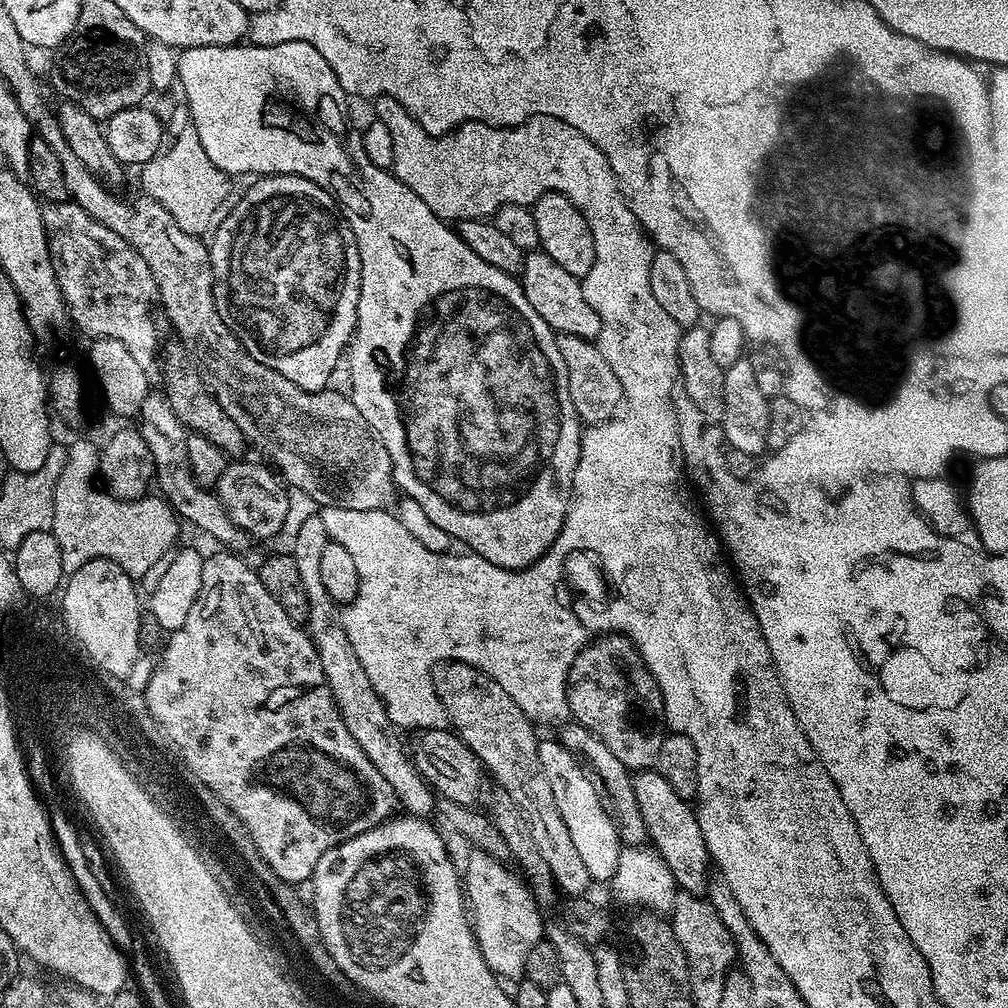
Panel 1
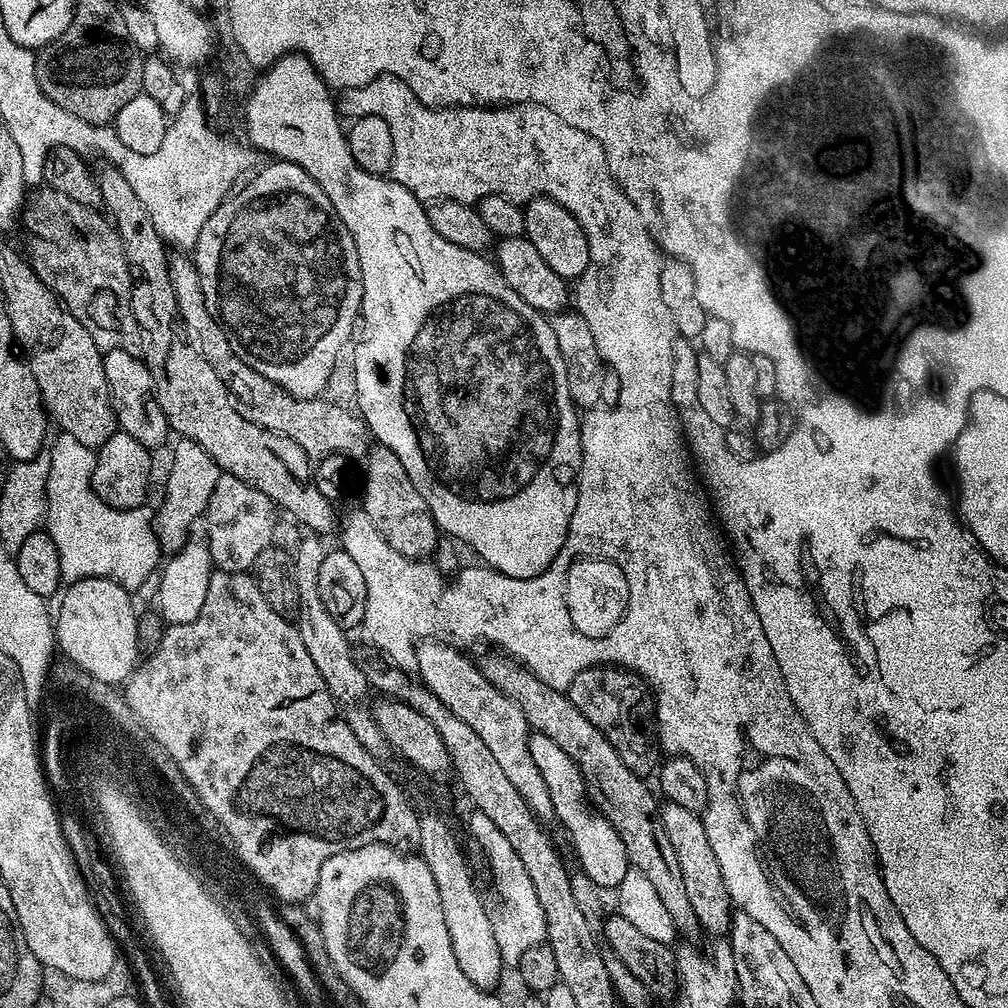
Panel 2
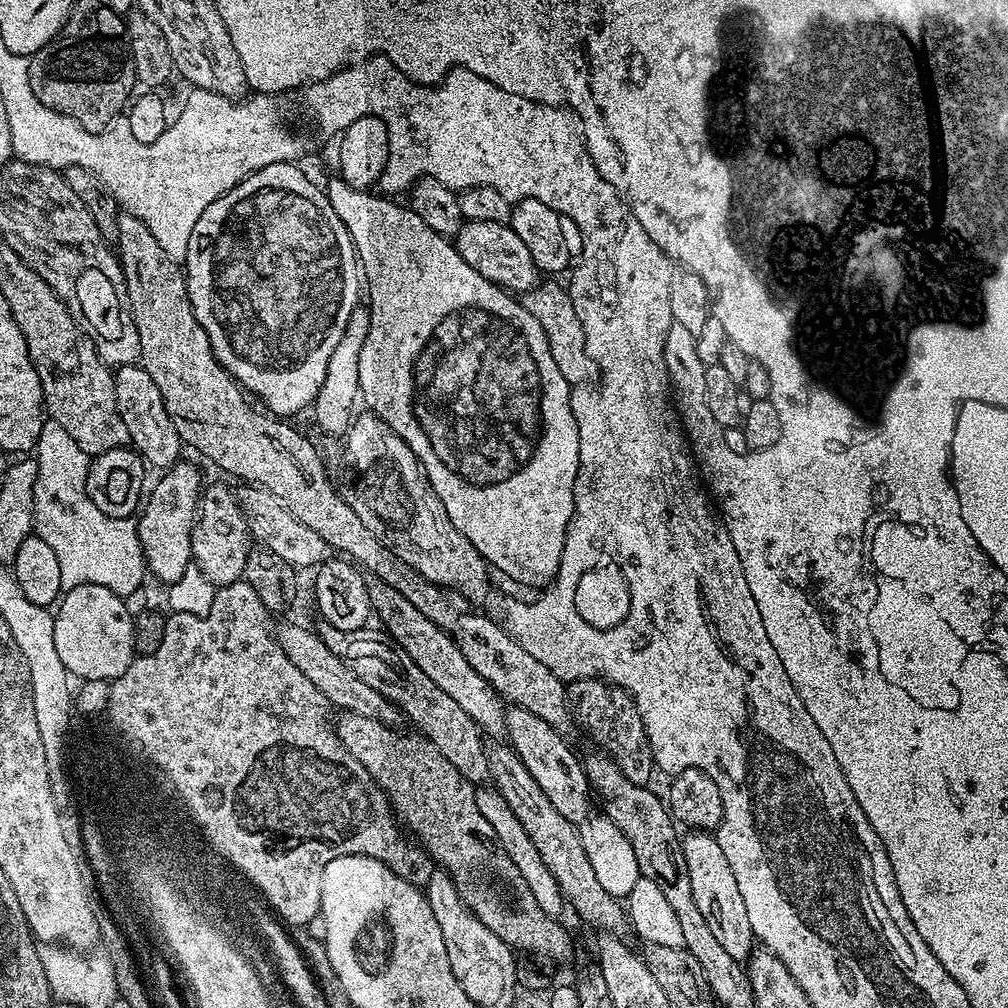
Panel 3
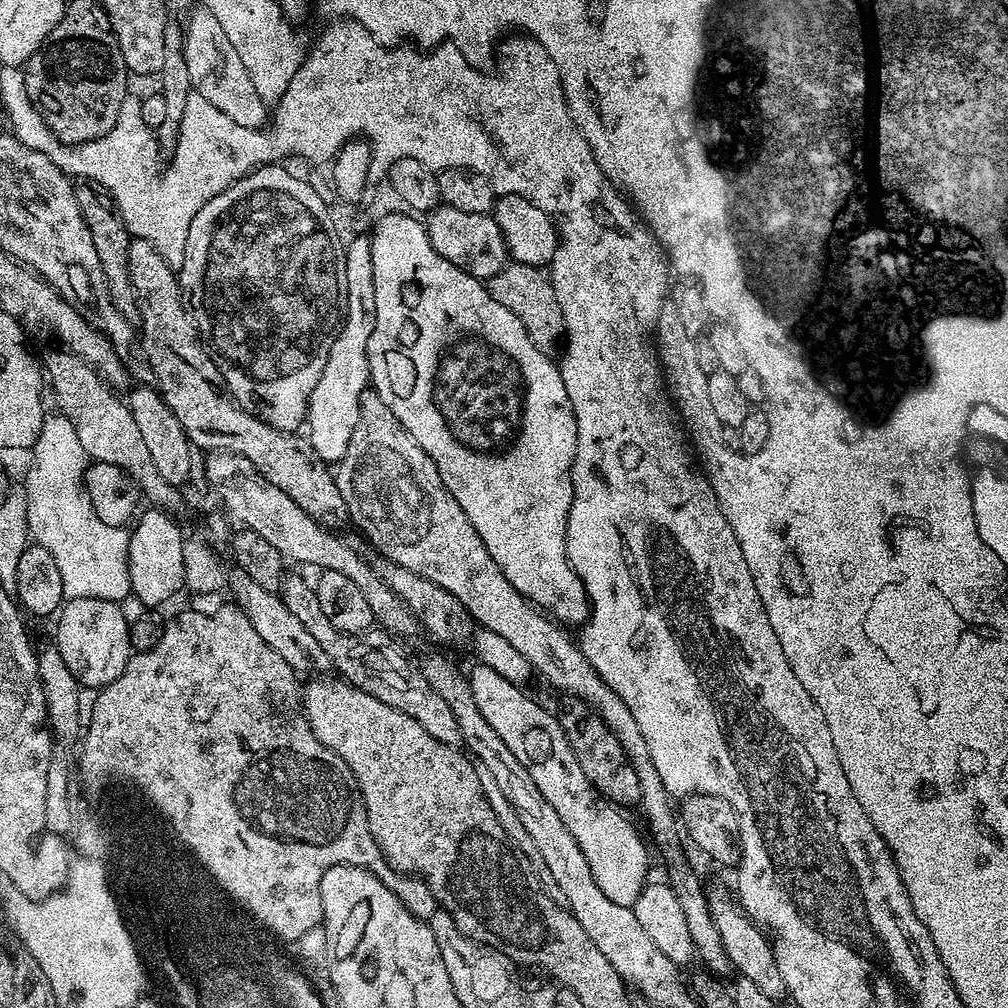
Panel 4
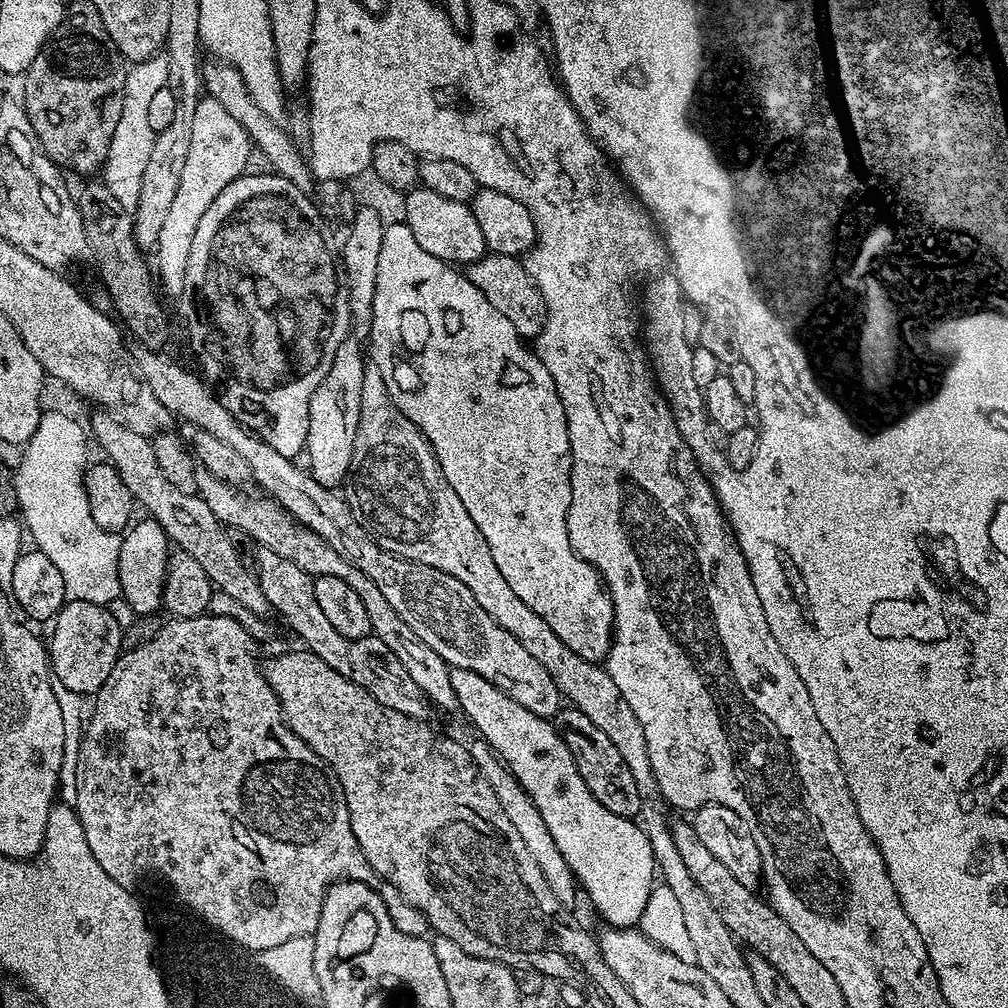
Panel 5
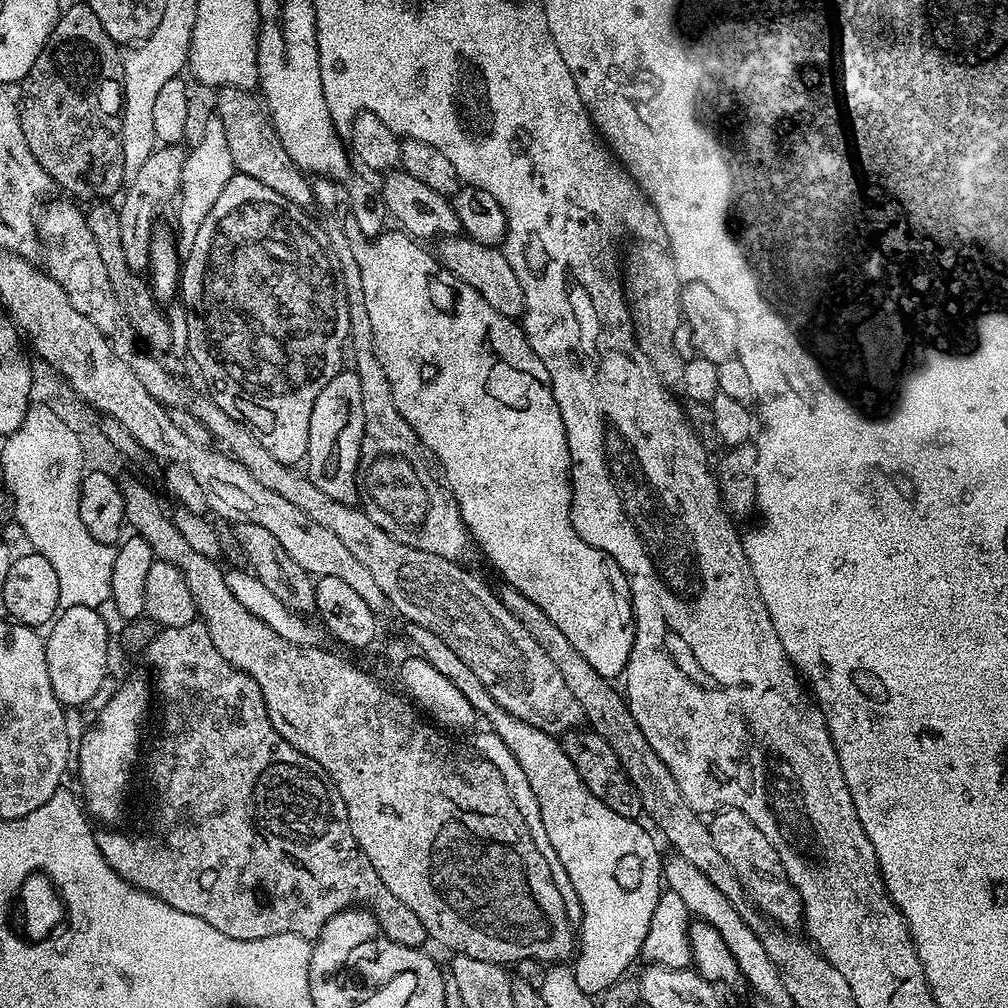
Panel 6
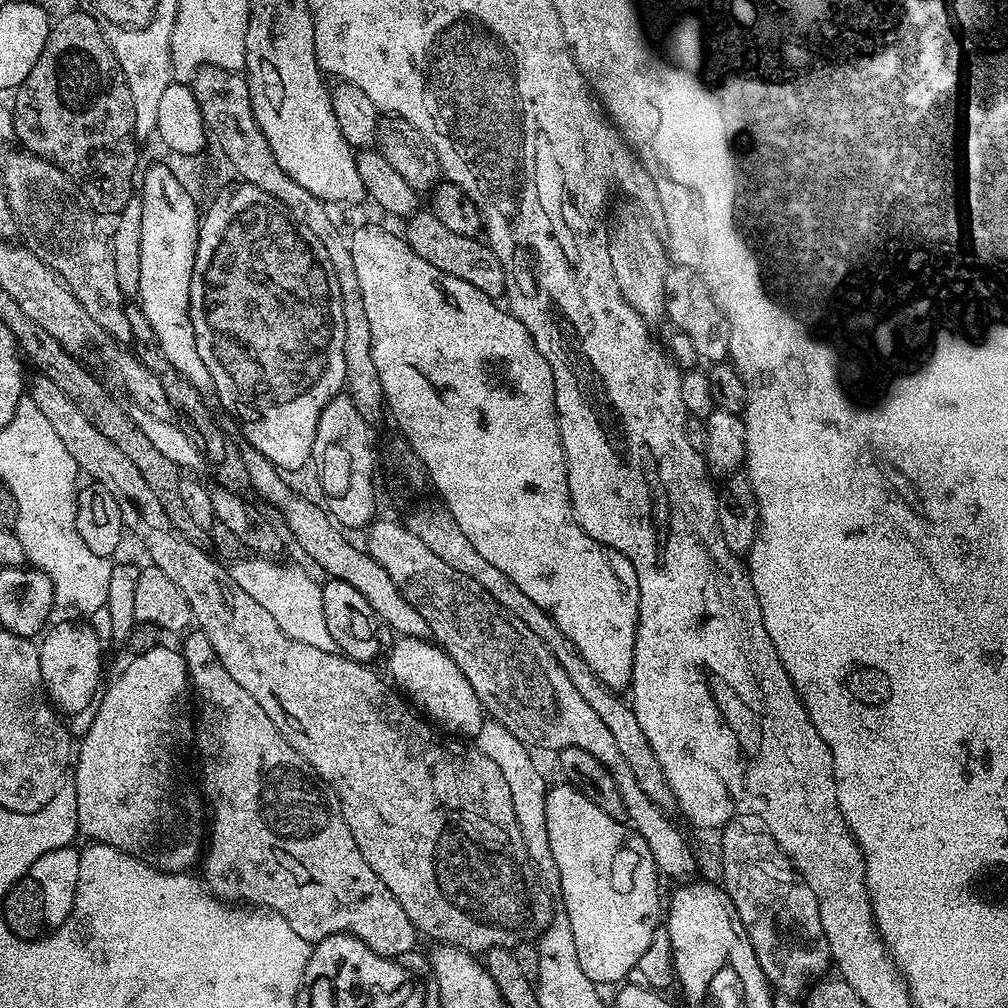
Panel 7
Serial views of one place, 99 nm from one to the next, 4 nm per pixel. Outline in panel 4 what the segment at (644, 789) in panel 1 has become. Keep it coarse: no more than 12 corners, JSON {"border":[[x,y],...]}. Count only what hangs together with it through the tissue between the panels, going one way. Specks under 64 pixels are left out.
{"border":[[708,884],[714,926],[739,975],[766,998],[788,996],[765,929],[733,889]]}

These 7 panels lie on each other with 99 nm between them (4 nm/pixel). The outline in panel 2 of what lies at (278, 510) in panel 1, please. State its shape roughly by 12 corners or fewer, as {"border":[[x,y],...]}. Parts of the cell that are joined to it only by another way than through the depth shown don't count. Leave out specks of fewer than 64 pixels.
{"border":[[221,474],[206,545],[221,572],[248,572],[273,543],[275,502]]}

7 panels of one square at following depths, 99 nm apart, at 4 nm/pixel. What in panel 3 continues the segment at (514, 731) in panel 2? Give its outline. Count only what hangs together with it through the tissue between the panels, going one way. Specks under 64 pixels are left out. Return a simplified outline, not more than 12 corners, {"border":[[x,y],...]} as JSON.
{"border":[[364,576],[391,643],[481,732],[503,737],[505,701],[452,637]]}

